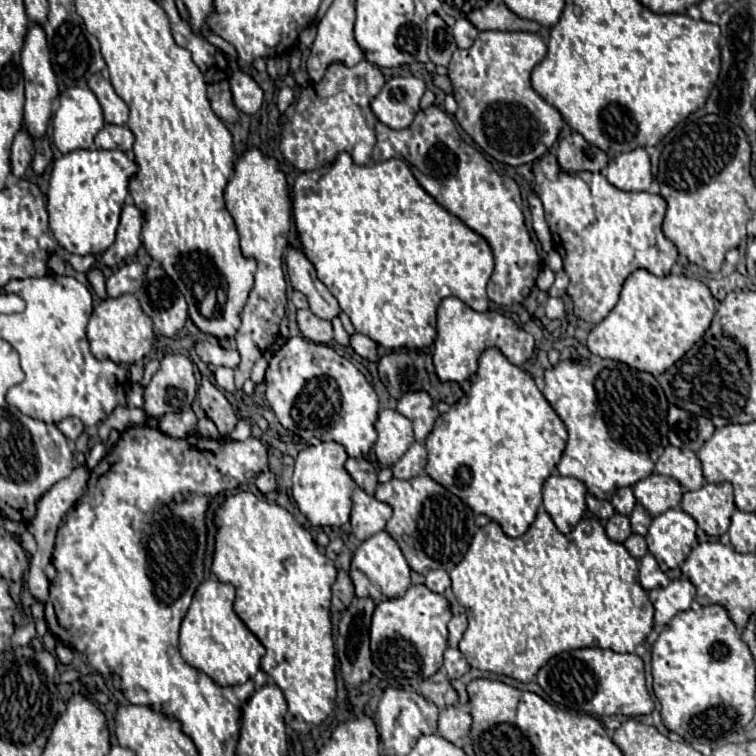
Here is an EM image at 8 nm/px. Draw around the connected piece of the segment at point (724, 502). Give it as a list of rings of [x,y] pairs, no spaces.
[[[706,482],[700,490],[686,492],[680,506],[708,536],[722,536],[724,532],[728,532],[730,516],[736,510],[732,484]]]

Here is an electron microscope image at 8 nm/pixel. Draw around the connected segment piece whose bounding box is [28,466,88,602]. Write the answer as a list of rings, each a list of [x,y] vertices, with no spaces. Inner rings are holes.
[[[74,468],[74,472],[70,474],[70,478],[64,478],[60,480],[58,484],[54,484],[40,500],[38,500],[38,512],[36,512],[36,518],[28,524],[28,532],[36,538],[36,554],[30,558],[30,576],[28,576],[28,586],[30,586],[30,592],[36,600],[40,602],[46,602],[48,598],[48,580],[44,576],[44,566],[50,562],[52,558],[52,550],[54,550],[54,538],[56,538],[56,530],[58,530],[58,524],[62,522],[62,518],[66,516],[66,512],[70,508],[76,506],[76,500],[80,500],[80,496],[84,496],[84,484],[88,482],[88,468]]]

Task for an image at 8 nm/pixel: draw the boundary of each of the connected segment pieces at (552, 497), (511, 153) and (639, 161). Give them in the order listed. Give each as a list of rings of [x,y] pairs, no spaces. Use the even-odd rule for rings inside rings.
[[[552,474],[544,482],[544,508],[560,532],[568,534],[578,524],[586,510],[584,496],[586,486],[578,478]]]
[[[478,32],[478,38],[474,40],[472,48],[468,50],[456,50],[452,54],[452,60],[448,64],[448,78],[452,82],[454,98],[458,102],[456,120],[462,126],[462,130],[494,160],[510,164],[510,166],[522,166],[528,162],[538,160],[548,148],[556,142],[564,122],[560,112],[544,102],[540,98],[532,84],[530,74],[532,68],[546,56],[546,44],[538,34],[530,32]]]
[[[644,148],[618,154],[608,162],[606,178],[612,186],[630,192],[646,192],[652,182],[650,158]]]

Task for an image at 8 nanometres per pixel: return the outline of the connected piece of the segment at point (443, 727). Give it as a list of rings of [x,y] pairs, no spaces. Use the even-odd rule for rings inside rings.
[[[448,706],[444,710],[440,710],[440,718],[438,718],[438,734],[442,738],[446,738],[448,742],[456,744],[462,738],[466,738],[470,734],[470,726],[472,726],[472,716]]]

